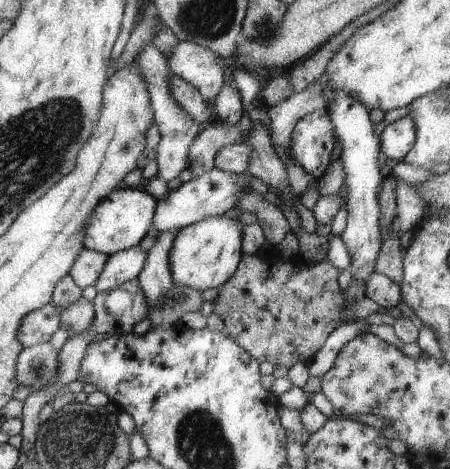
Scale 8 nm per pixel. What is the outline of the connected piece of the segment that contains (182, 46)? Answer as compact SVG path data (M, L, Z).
M180 41L165 55L171 74L189 82L209 105L214 106L224 80L224 68L218 64L219 55L188 41Z

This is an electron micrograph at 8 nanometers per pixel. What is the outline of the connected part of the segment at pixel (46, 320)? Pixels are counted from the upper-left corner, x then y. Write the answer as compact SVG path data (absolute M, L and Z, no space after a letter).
M52 302L27 314L21 322L17 334L24 348L48 343L52 334L61 326L60 310Z

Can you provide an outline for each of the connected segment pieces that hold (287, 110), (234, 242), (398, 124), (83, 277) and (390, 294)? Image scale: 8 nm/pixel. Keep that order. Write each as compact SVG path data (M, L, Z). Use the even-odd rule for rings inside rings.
M325 74L314 85L310 85L305 91L301 93L292 93L286 100L279 102L275 107L270 107L268 110L268 118L270 118L269 137L274 146L283 146L285 150L290 148L291 134L294 130L295 124L309 112L316 109L327 108L326 97L321 93L326 87L331 89L327 84Z
M224 215L208 217L180 229L169 250L169 269L173 282L194 290L217 290L238 268L243 255L243 226L236 219Z
M409 116L403 117L386 125L379 135L380 152L391 165L398 163L412 150L415 140L414 121Z
M82 249L77 254L72 268L68 275L81 289L94 285L99 279L100 273L106 264L109 256L90 249Z
M374 272L365 284L365 296L379 307L394 312L401 302L401 288L387 275Z

